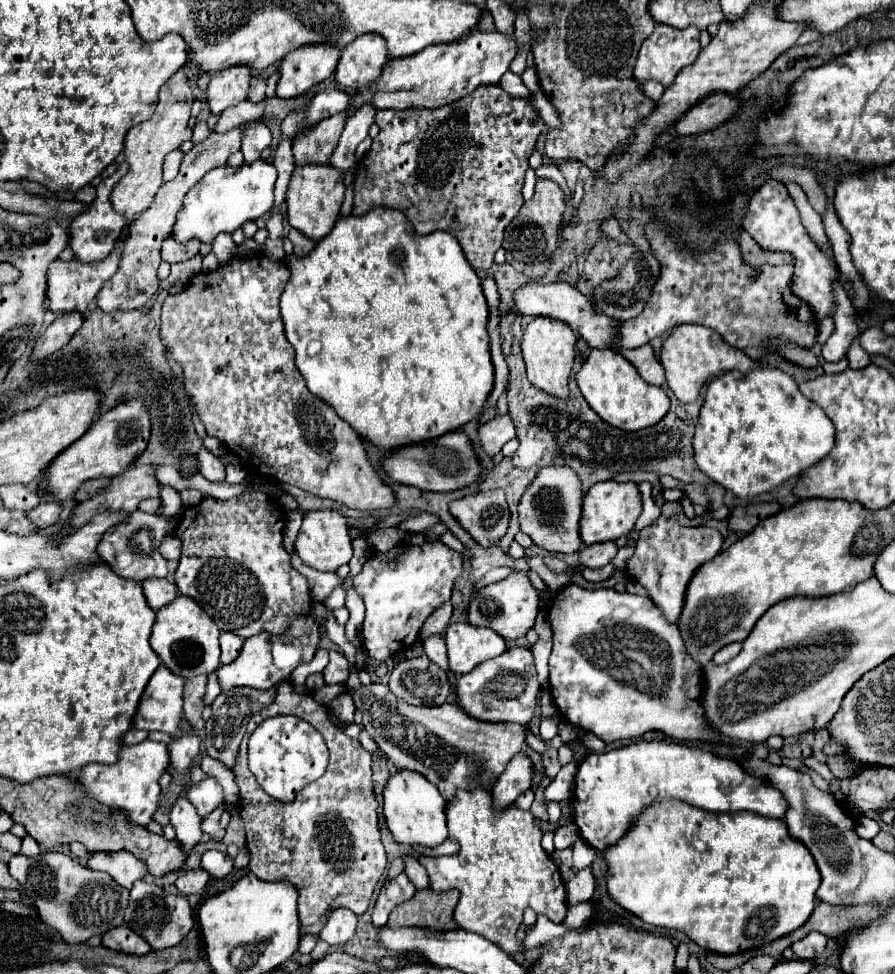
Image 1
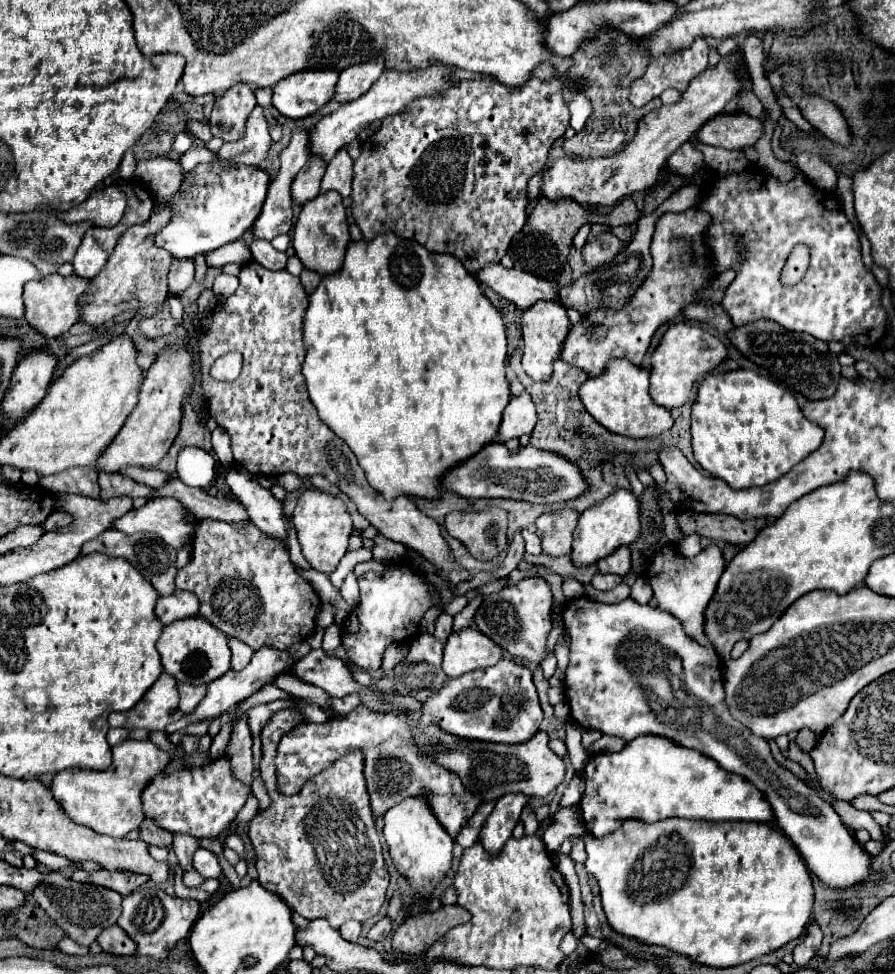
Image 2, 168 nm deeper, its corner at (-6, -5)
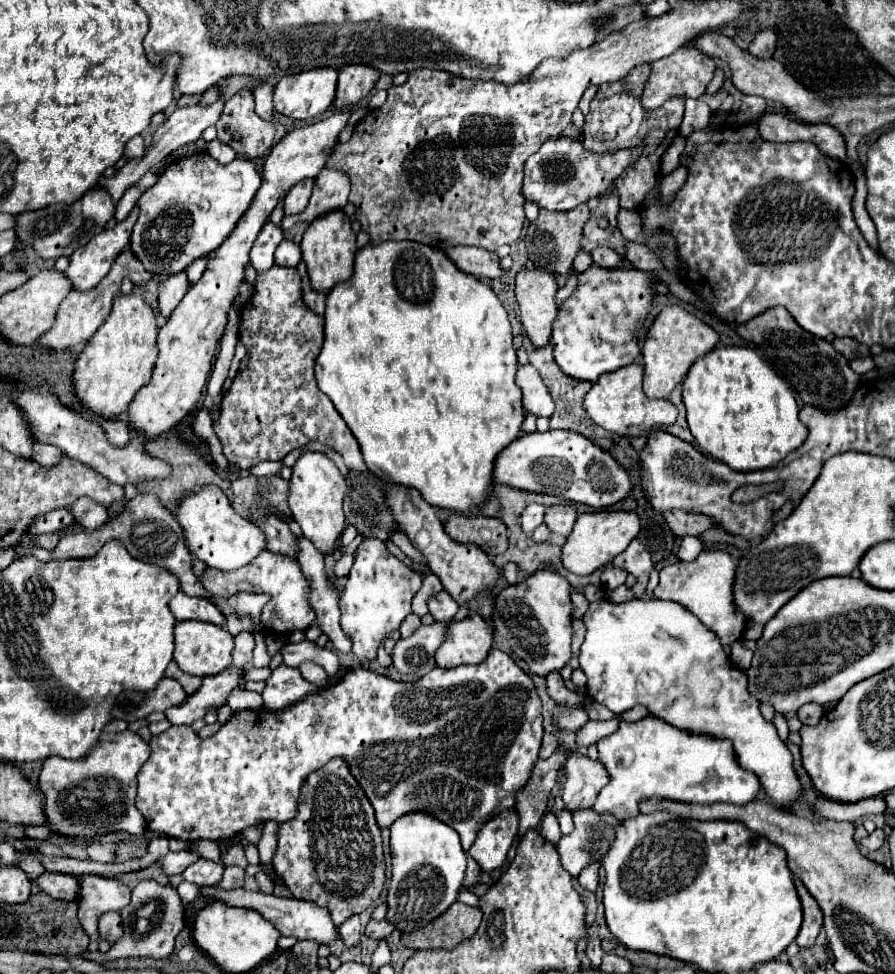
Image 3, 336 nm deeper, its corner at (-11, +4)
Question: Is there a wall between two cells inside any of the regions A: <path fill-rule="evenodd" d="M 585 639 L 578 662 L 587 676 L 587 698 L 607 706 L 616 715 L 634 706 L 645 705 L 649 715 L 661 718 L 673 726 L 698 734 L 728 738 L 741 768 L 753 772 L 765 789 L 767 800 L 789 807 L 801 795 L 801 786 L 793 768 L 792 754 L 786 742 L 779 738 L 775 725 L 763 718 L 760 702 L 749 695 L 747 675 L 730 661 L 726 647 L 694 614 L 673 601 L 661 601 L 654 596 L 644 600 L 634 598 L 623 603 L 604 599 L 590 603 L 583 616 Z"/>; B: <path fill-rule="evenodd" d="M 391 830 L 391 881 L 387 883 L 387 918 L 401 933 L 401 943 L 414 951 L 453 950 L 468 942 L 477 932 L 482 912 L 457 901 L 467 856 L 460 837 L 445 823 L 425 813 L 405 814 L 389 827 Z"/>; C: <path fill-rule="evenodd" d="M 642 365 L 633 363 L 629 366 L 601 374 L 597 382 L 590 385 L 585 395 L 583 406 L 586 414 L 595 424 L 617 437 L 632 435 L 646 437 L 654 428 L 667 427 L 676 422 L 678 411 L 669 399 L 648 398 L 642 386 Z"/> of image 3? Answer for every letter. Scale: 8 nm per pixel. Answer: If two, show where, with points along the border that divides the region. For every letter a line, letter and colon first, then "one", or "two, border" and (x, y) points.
A: one
B: two, border (456, 901), (423, 928), (402, 935)
C: one

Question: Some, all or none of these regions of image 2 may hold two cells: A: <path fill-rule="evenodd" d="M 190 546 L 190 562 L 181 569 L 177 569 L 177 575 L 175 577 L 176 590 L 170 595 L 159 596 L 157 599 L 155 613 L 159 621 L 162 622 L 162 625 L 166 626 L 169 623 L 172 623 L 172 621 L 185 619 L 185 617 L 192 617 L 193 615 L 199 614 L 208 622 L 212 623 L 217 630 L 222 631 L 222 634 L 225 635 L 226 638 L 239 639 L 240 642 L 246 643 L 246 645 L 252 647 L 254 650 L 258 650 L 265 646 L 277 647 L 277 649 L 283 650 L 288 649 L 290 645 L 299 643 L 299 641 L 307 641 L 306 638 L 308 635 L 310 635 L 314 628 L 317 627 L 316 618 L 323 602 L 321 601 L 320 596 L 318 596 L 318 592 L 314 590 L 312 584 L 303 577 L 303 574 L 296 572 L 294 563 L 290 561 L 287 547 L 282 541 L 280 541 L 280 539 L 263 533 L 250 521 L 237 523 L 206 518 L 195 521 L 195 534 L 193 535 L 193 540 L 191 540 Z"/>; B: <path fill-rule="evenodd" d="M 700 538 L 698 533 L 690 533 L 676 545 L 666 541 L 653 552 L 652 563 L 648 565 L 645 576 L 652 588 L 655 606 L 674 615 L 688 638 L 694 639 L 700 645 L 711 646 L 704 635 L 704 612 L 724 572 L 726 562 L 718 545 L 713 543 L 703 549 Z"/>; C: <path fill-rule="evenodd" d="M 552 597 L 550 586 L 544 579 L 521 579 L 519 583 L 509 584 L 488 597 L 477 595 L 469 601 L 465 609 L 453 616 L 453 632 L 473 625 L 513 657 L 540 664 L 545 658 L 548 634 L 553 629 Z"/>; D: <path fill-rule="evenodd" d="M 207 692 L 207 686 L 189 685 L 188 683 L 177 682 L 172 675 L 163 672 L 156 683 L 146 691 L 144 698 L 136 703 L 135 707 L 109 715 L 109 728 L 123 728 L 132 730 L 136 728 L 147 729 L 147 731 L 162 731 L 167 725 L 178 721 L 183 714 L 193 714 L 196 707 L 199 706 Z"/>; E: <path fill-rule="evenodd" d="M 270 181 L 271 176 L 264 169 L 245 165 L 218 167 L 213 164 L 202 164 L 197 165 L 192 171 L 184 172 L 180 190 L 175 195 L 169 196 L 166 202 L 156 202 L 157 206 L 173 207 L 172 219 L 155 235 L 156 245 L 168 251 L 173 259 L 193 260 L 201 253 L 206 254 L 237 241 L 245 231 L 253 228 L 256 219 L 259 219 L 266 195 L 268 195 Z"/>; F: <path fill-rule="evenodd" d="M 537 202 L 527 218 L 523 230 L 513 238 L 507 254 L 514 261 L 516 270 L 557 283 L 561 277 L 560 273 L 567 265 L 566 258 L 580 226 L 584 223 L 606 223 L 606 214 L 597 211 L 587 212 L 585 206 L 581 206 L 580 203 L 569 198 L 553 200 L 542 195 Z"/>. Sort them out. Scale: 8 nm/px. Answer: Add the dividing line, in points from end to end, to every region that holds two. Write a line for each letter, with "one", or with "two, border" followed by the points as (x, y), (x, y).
A: two, border (177, 588), (189, 590), (196, 597), (199, 613)
B: two, border (676, 545), (678, 549), (690, 557), (702, 549)
C: two, border (483, 597), (473, 614), (473, 624)
D: two, border (178, 682), (176, 687), (179, 694), (178, 707), (182, 714)
E: one
F: one

